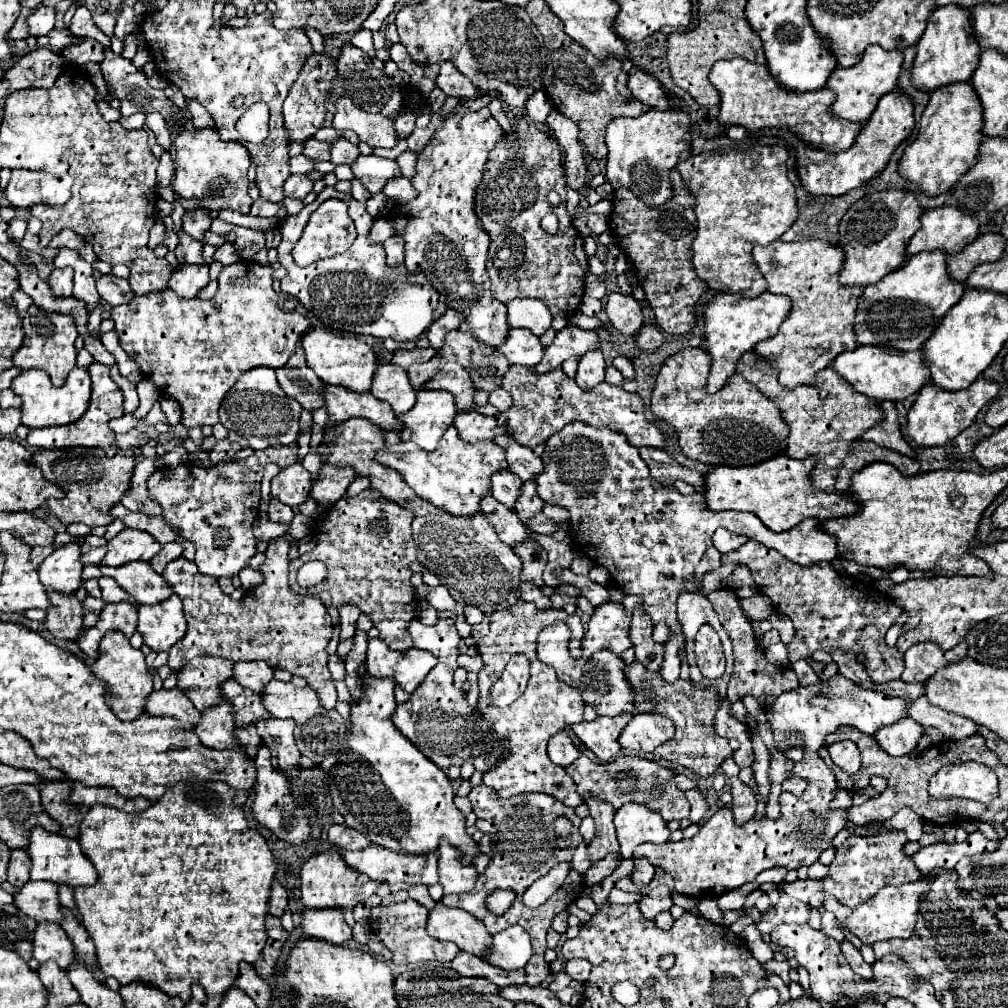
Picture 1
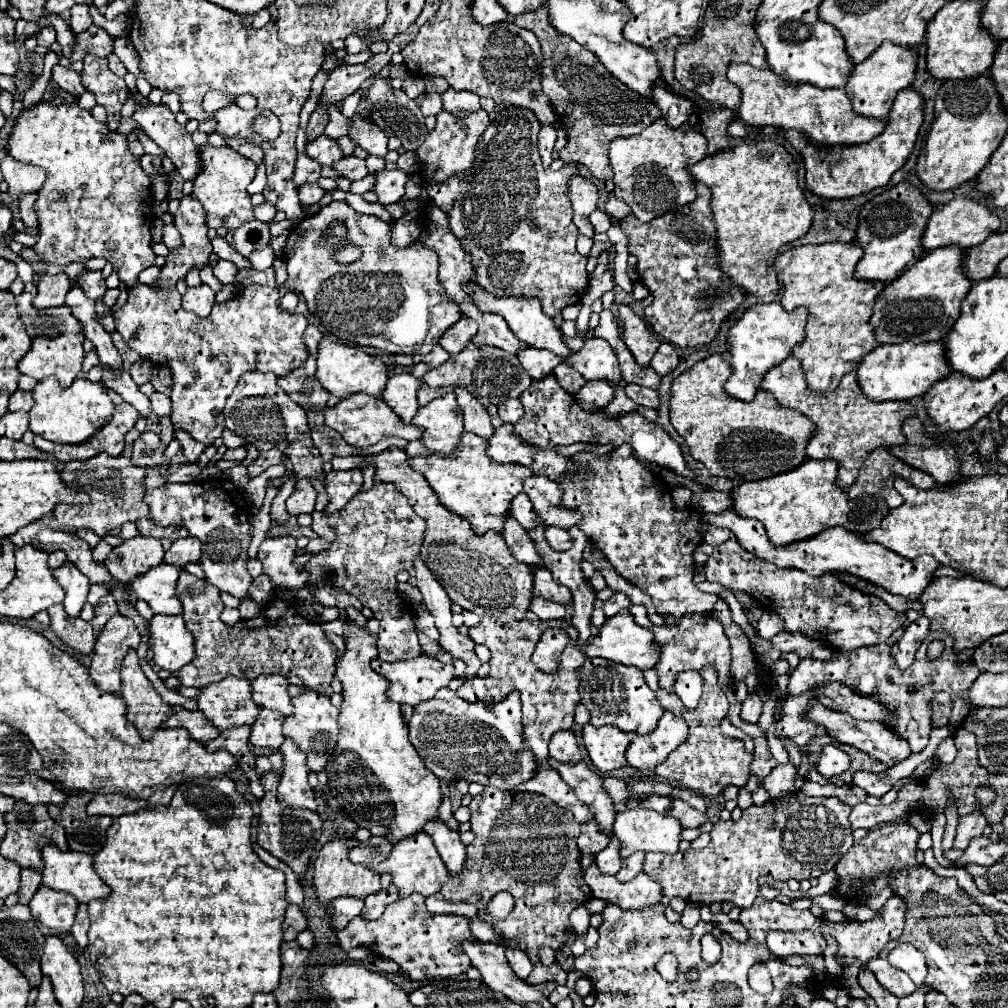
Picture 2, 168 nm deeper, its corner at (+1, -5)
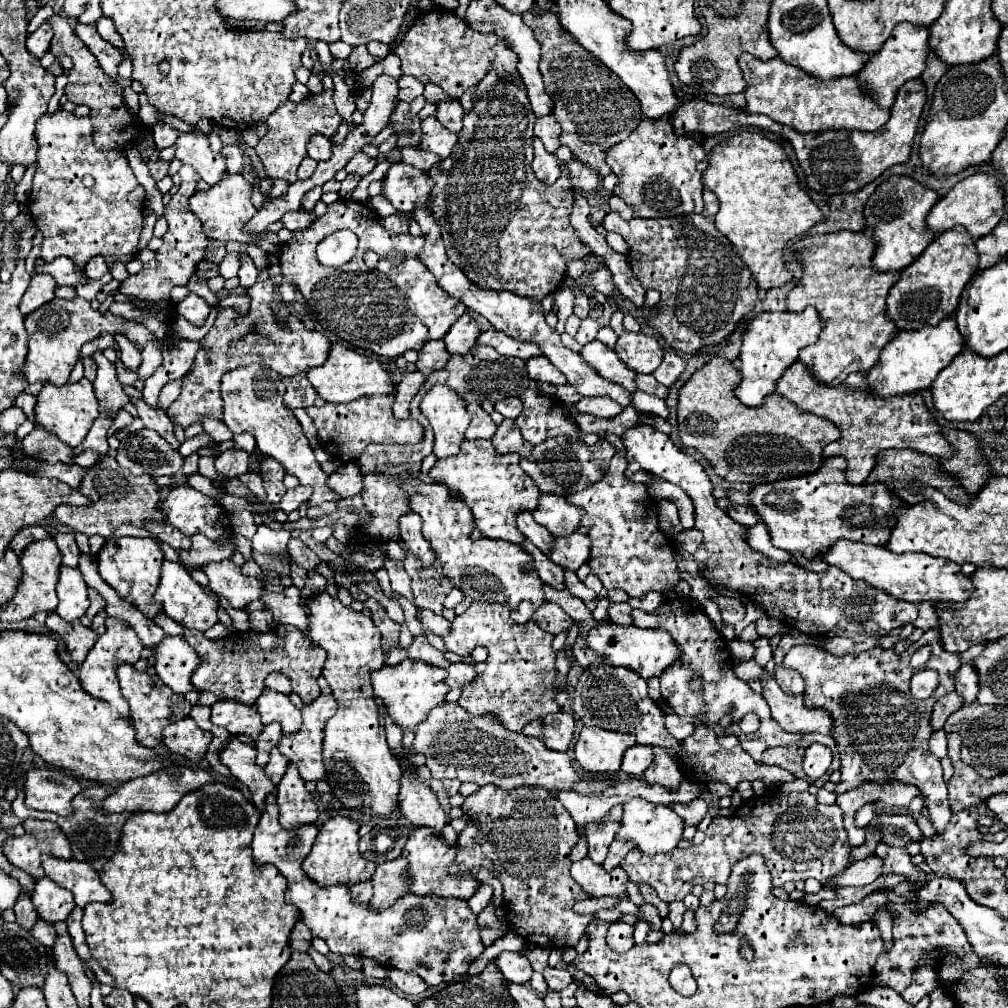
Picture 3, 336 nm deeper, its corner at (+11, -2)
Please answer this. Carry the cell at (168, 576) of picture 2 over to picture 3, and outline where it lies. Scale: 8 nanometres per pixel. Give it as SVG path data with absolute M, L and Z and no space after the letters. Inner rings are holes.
M164 561L162 563L162 575L160 575L160 585L154 593L154 601L162 605L164 613L168 617L172 617L176 623L182 623L190 629L198 629L198 631L206 631L210 629L216 621L216 609L218 609L218 597L210 597L206 595L206 591L188 575L188 571L174 563L174 561Z

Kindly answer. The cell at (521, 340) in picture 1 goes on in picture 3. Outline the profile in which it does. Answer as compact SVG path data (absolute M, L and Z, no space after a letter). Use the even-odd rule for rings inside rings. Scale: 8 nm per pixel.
M542 355L534 357L532 361L526 361L526 369L528 369L530 379L534 379L534 381L546 381L546 383L552 383L552 385L566 383L566 377Z

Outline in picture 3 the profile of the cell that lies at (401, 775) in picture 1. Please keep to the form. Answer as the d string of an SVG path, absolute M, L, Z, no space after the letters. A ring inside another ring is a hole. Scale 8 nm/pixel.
M328 593L308 603L308 637L326 649L326 681L338 703L336 713L324 727L324 767L332 795L346 807L368 817L388 817L398 809L402 767L384 737L384 703L374 697L370 671L382 667L380 631L370 617L344 607Z

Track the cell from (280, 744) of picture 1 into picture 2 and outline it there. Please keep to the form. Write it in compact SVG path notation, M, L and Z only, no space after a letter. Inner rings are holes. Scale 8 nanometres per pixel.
M290 740L282 744L280 752L284 754L284 774L280 778L278 802L288 808L306 808L310 812L316 812L318 804L314 800L314 790L308 784L306 754L298 752Z

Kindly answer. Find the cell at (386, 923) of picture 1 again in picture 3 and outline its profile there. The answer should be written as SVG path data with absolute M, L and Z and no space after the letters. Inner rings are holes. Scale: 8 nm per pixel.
M274 795L266 797L266 811L260 815L254 831L252 857L258 865L270 863L278 867L288 881L286 901L300 909L302 921L316 937L322 937L328 943L332 953L370 957L384 967L418 973L426 985L456 983L466 975L470 963L484 951L476 915L468 909L466 901L438 895L408 895L392 907L374 913L368 905L354 903L346 885L316 885L306 877L300 865L314 845L318 827L300 825L300 829L288 833L288 829L278 823L278 809L274 801Z

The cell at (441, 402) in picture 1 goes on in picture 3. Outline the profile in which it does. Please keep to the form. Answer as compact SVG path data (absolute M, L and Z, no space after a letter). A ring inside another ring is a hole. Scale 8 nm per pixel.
M434 385L422 399L420 411L434 429L434 455L456 455L460 451L460 443L464 441L464 431L470 423L466 401L446 385Z

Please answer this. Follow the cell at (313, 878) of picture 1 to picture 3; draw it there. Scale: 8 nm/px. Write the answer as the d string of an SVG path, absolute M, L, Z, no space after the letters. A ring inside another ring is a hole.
M332 817L328 819L322 829L318 831L318 837L314 841L314 847L310 855L302 861L302 869L312 881L318 885L356 885L356 883L366 883L372 879L372 873L376 871L376 865L368 863L366 859L360 857L358 853L358 829L360 825L356 821L350 821L346 817Z

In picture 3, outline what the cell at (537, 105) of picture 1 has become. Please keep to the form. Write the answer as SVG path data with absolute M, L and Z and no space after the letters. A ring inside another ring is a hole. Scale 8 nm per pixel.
M534 137L534 161L532 161L532 169L536 173L536 177L544 183L554 183L560 177L560 167L558 167L558 159L554 155L550 155L542 141L538 137Z

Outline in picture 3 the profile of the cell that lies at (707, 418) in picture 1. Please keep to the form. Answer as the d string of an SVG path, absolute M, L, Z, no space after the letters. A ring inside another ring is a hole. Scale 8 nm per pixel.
M712 357L680 387L678 405L676 405L680 443L684 447L694 447L696 451L700 451L710 461L714 473L730 483L740 481L752 485L752 483L768 483L768 481L798 477L804 473L814 473L824 461L822 457L824 445L840 437L838 427L832 425L828 419L798 409L794 403L790 403L788 399L776 393L768 397L768 401L764 401L762 407L748 409L734 395L734 387L738 383L740 383L740 373L730 361L722 357Z

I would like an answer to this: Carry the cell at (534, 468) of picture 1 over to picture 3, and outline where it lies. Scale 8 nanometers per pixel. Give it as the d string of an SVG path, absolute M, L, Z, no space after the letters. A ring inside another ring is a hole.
M540 493L540 505L532 509L532 517L536 523L558 537L574 533L580 525L580 519L584 517L584 511L570 505L564 497L556 497L554 493Z

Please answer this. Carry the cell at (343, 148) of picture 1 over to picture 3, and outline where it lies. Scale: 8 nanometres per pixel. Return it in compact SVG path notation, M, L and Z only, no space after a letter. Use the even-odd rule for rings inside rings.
M356 153L356 155L348 161L348 165L346 165L344 169L346 169L346 173L356 173L356 175L364 177L364 175L368 175L368 173L374 169L376 163L378 163L376 159L368 157L368 155L364 155L364 153Z

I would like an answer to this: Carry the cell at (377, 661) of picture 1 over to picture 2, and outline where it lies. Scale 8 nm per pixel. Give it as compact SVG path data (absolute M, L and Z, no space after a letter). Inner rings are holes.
M420 654L414 660L402 660L402 662L392 662L392 664L382 662L382 660L374 660L372 668L374 668L374 672L378 672L380 676L384 676L390 682L390 688L388 688L390 700L396 704L410 704L410 706L418 706L420 702L432 700L434 694L440 688L446 688L454 678L452 664L444 664L444 662L430 658L426 654Z

